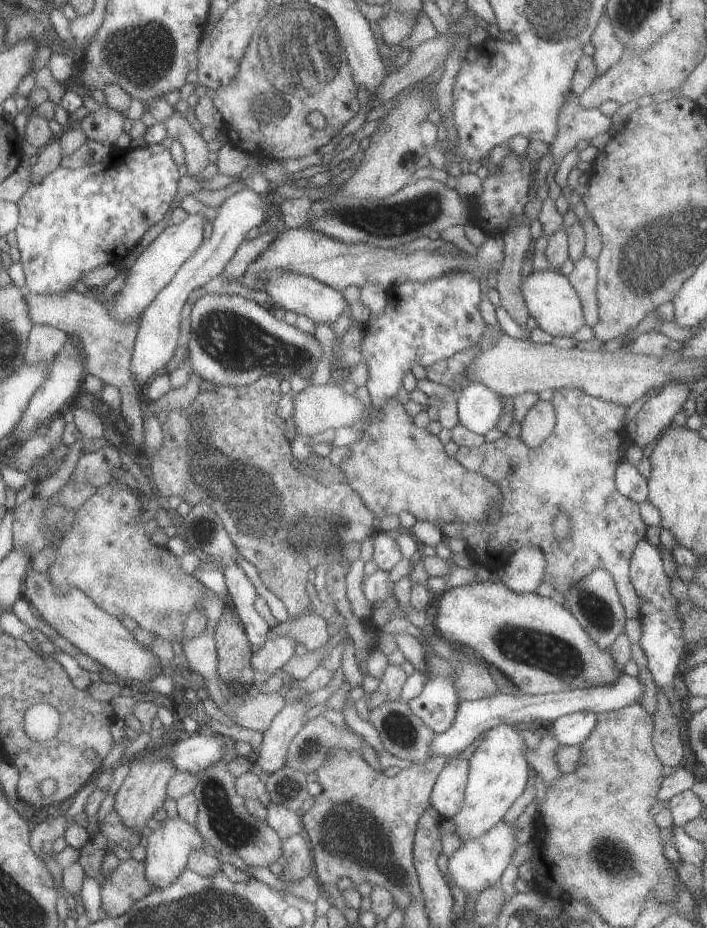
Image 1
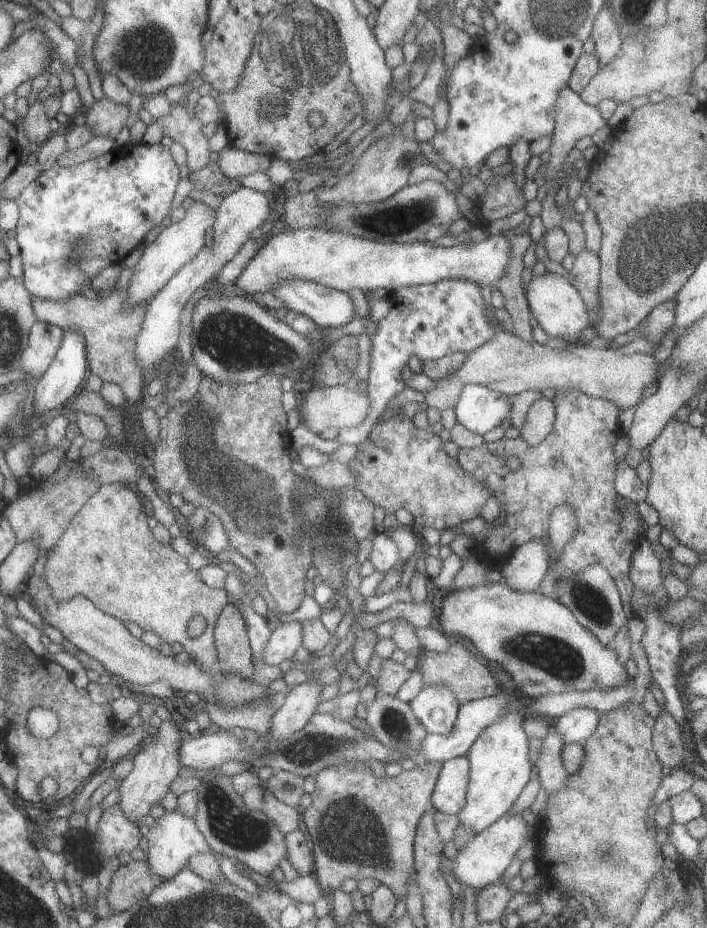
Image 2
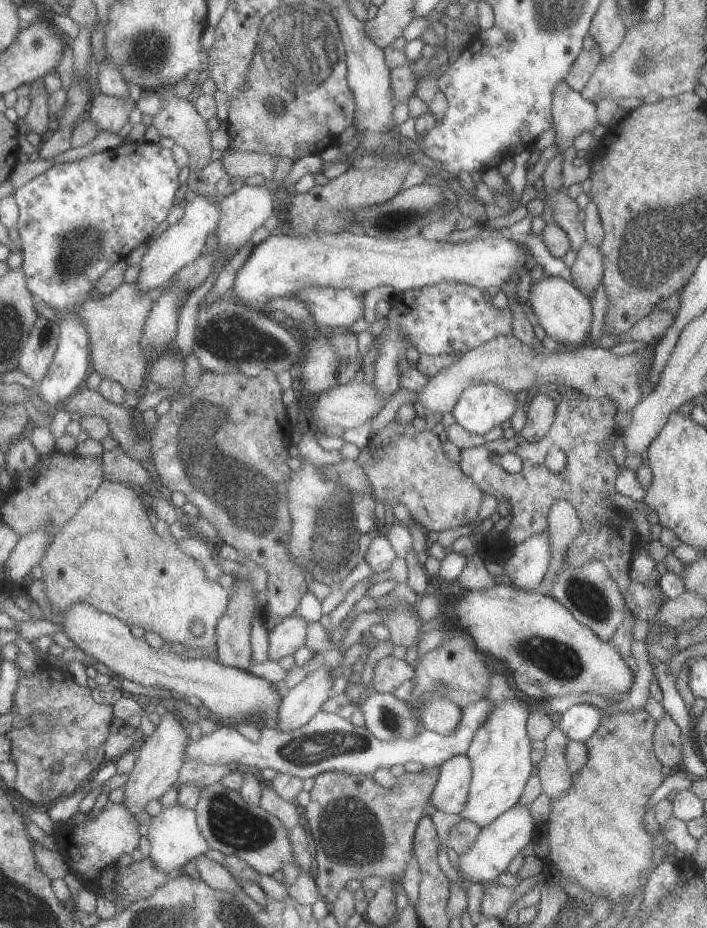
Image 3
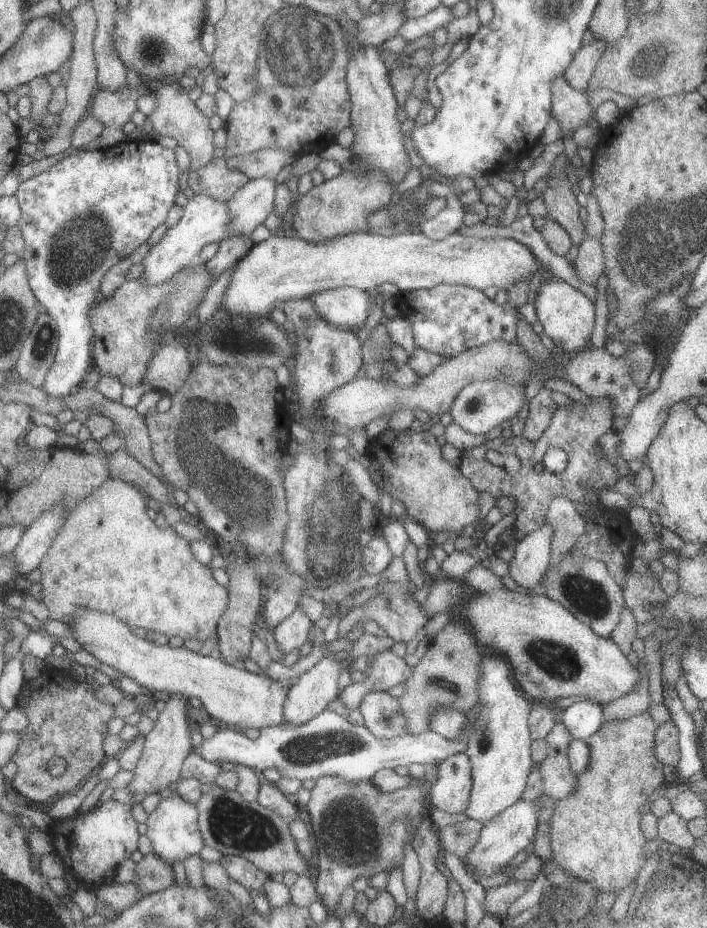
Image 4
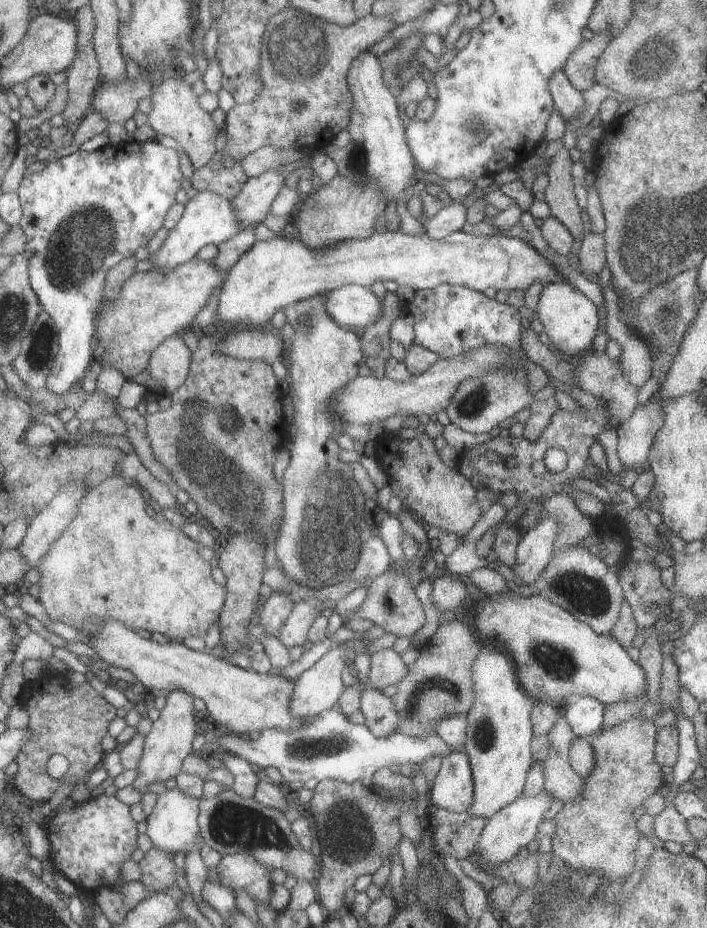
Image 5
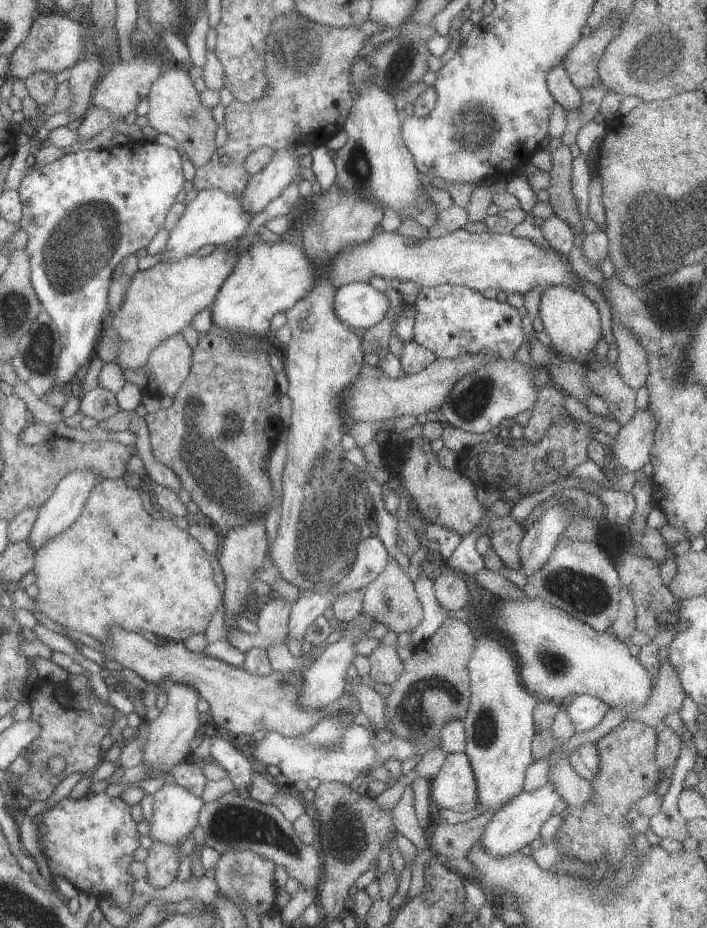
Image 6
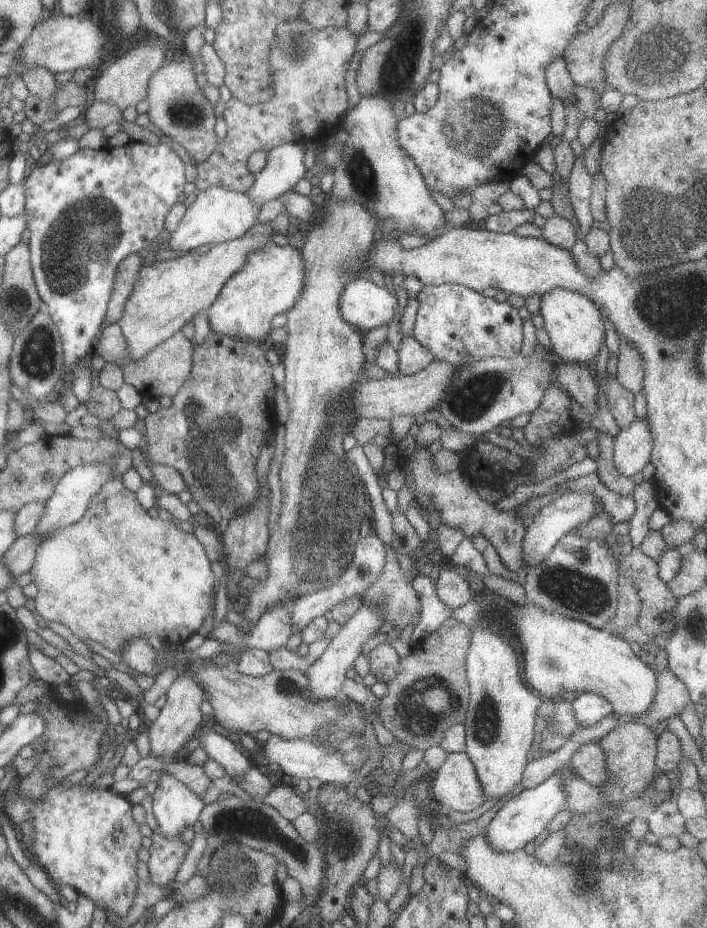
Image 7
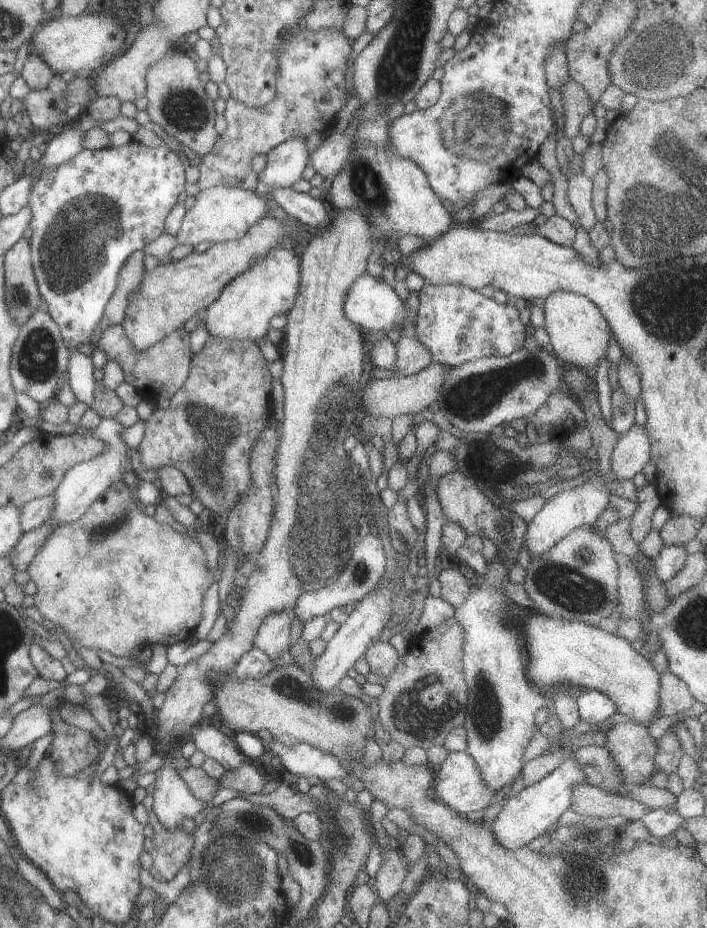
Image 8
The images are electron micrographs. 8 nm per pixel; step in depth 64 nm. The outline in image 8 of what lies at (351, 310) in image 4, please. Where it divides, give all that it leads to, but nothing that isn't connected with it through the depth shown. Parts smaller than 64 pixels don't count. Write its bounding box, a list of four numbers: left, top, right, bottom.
[343,273,407,334]

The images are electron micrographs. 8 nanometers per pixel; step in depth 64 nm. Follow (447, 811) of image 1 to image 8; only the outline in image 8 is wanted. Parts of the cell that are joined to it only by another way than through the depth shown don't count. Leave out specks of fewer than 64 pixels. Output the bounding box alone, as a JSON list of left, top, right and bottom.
[433,751,495,814]

